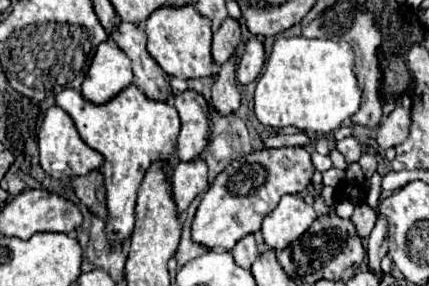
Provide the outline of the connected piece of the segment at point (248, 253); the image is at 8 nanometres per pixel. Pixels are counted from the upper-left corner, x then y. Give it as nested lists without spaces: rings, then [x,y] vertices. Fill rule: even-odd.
[[[249,234],[249,236],[241,238],[241,240],[235,244],[235,248],[231,250],[231,254],[233,254],[233,260],[235,260],[237,266],[241,266],[241,268],[251,268],[251,262],[253,262],[253,260],[257,258],[257,254],[259,254],[253,236]]]

